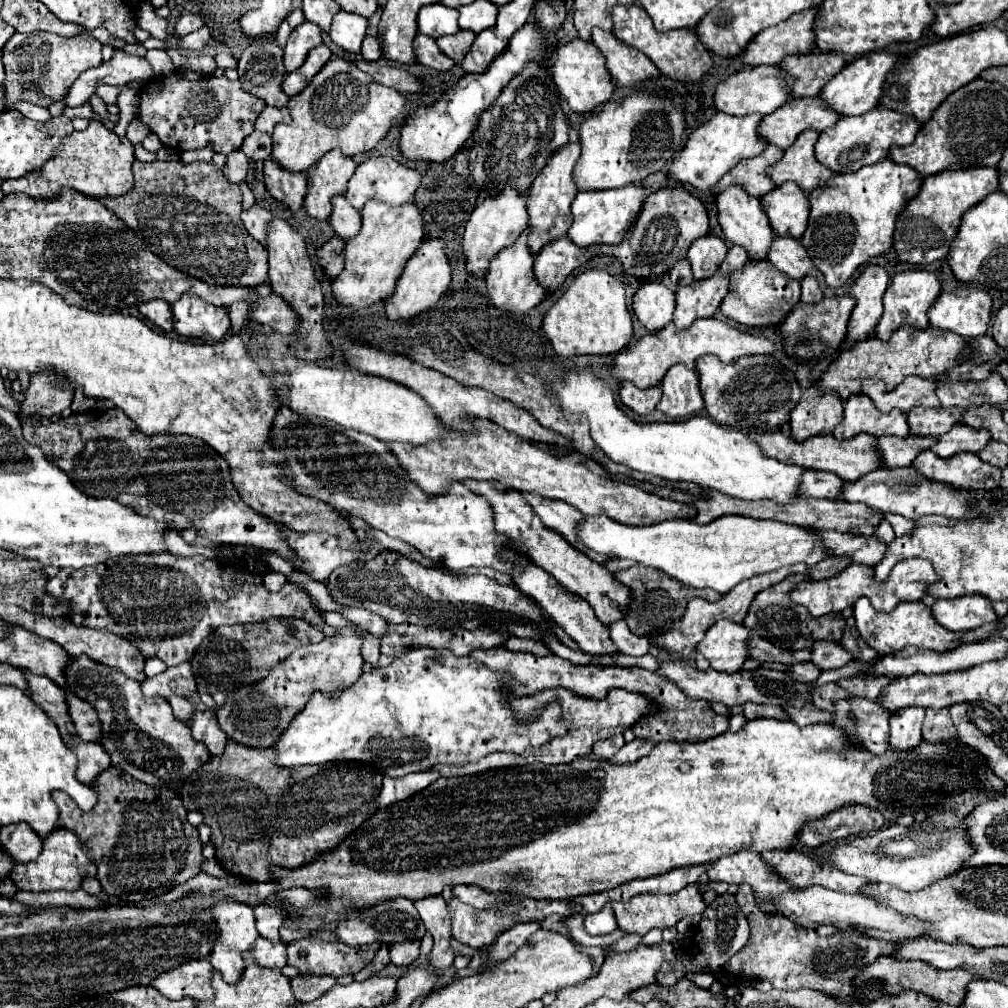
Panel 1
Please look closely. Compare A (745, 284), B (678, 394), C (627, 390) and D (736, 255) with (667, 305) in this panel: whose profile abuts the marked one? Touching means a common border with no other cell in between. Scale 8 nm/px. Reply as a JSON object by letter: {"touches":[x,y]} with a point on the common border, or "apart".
{"A":"apart","B":"apart","C":"apart","D":"apart"}

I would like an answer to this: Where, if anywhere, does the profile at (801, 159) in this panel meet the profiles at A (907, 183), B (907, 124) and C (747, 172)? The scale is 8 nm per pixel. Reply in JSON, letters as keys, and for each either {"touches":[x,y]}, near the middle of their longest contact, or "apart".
{"A":{"touches":[822,185]},"B":{"touches":[818,159]},"C":{"touches":[771,165]}}

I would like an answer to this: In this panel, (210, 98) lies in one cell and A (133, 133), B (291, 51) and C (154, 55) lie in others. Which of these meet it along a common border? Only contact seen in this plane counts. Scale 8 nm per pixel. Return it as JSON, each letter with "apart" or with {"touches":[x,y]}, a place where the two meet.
{"A":{"touches":[144,123]},"B":"apart","C":{"touches":[164,75]}}

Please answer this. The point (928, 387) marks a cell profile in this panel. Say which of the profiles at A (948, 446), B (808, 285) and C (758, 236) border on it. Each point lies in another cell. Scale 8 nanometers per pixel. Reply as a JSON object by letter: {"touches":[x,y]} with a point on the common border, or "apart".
{"A":"apart","B":"apart","C":"apart"}

